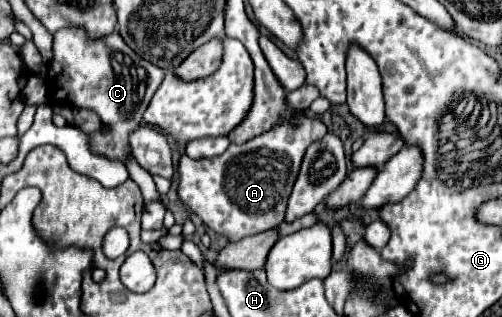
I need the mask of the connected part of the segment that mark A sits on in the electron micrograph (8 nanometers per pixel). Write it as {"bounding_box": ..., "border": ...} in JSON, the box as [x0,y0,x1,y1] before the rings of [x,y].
{"bounding_box":[179,110,329,242],"border":[[[297,110],[293,118],[301,120],[297,124],[277,124],[273,130],[267,130],[241,146],[229,144],[221,156],[193,160],[183,154],[179,158],[179,198],[209,230],[225,236],[229,242],[239,242],[245,236],[265,232],[283,222],[287,198],[307,148],[329,132],[319,118],[309,118],[303,110]]]}

